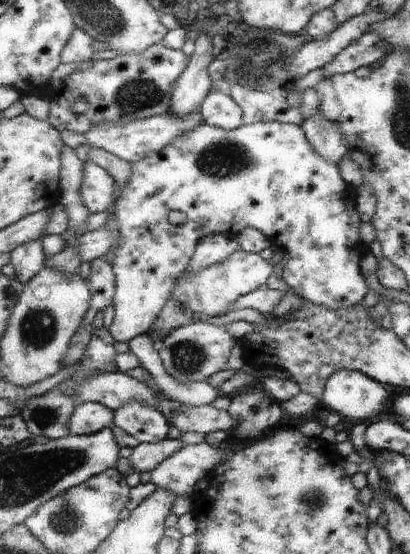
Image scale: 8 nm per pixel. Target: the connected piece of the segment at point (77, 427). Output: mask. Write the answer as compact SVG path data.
M88 401L75 408L67 426L72 435L91 435L114 425L114 417L114 409L102 403Z

